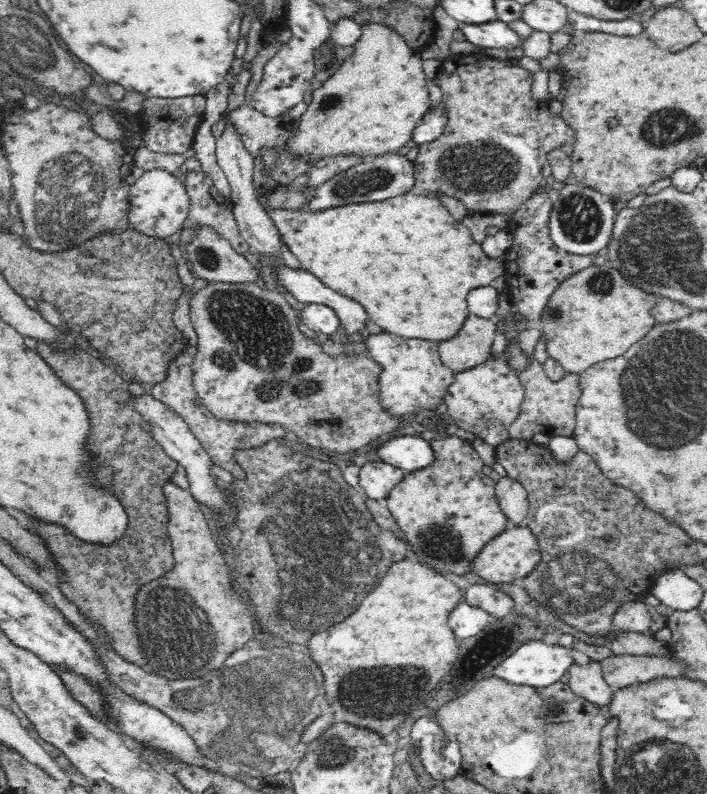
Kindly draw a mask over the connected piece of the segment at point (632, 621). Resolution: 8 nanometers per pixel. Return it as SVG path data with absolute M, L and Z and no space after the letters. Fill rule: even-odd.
M644 601L624 602L622 606L614 612L612 624L621 632L639 632L645 634L650 628L650 612Z

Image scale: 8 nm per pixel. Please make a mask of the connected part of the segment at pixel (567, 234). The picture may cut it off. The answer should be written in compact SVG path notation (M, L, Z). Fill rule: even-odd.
M562 183L559 187L560 195L552 202L552 212L548 218L548 230L554 244L572 255L583 256L596 255L602 248L608 248L617 212L614 202L587 184Z

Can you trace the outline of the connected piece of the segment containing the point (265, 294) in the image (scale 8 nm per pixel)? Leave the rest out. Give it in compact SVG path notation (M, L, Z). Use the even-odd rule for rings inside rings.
M220 282L206 284L200 292L194 291L189 305L192 306L190 320L198 332L192 362L193 387L213 416L225 421L279 424L290 428L298 440L310 446L343 454L364 448L402 424L380 406L379 362L366 354L336 358L324 354L314 340L298 329L296 311L280 293L258 288L258 283Z

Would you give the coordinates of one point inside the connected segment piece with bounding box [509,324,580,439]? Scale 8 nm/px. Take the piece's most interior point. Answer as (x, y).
(549, 407)

